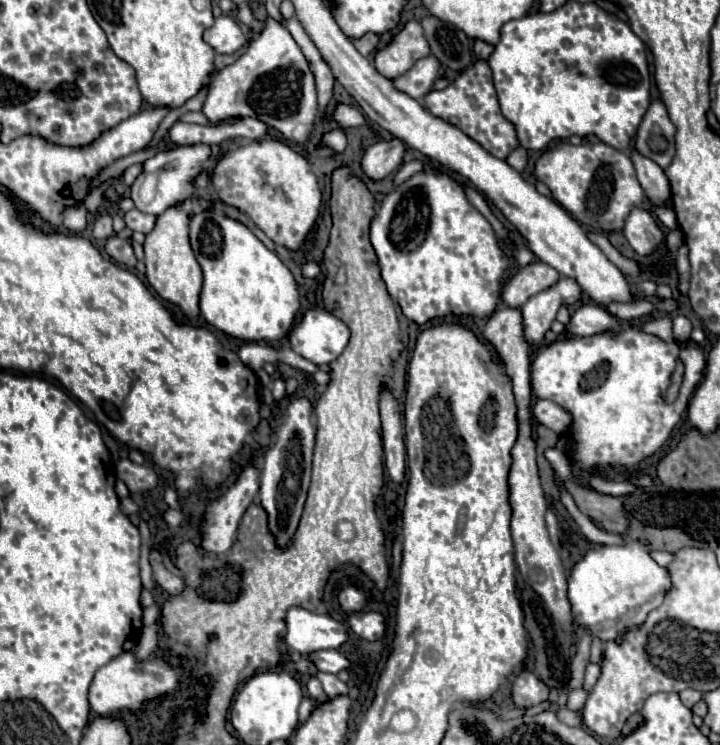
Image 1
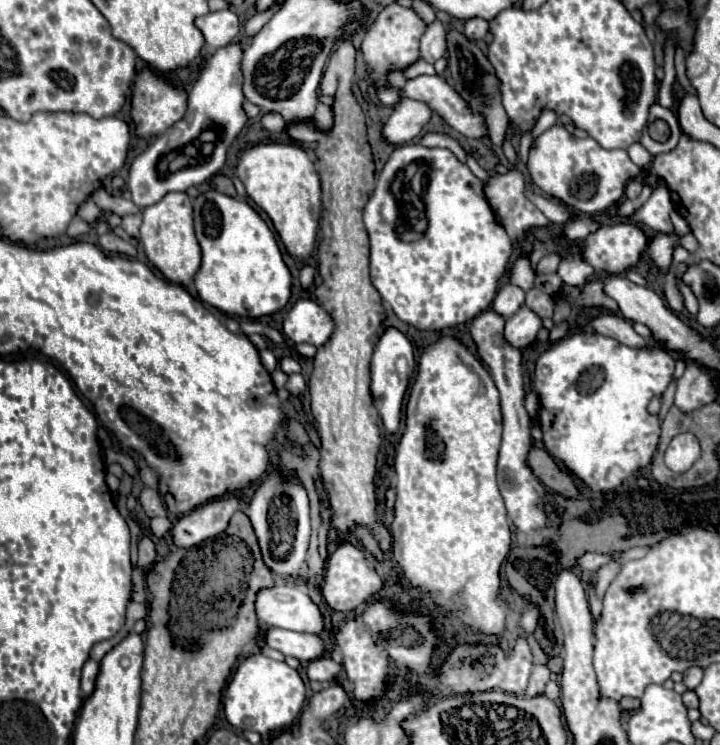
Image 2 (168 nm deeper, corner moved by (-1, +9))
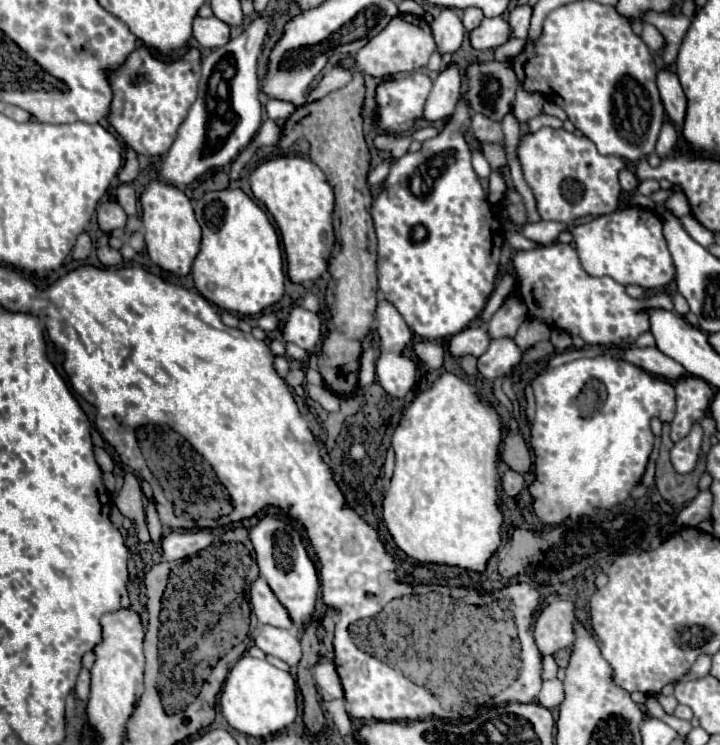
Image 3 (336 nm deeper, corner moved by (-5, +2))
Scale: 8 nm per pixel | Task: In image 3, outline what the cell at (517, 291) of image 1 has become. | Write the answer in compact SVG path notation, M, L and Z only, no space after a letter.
M511 296L489 320L487 334L493 340L495 338L513 338L525 318L527 318L527 306L517 296Z

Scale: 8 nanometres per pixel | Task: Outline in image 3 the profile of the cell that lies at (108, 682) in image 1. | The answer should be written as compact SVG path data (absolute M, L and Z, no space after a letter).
M81 670L77 676L77 684L75 684L75 694L79 700L87 700L89 698L89 670Z

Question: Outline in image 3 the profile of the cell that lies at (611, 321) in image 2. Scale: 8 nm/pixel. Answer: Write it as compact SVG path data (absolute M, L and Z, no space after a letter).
M633 346L633 348L625 350L623 358L627 362L647 370L649 374L655 374L655 376L661 376L661 378L667 378L667 380L679 380L679 378L687 376L687 370L679 362L665 356L657 348L637 348L637 346Z

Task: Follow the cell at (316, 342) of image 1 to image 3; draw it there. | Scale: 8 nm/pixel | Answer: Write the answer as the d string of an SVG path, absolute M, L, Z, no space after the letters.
M293 306L281 332L285 342L293 342L311 352L321 338L321 318L301 306Z

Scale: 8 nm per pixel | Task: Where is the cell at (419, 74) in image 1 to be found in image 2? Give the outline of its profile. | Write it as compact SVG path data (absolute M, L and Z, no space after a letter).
M431 23L421 37L421 59L427 63L435 63L445 55L445 35L443 35L443 23Z

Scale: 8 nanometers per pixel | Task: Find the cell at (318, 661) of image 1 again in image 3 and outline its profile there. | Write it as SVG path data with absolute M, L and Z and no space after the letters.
M265 624L257 630L253 640L255 640L255 646L261 648L265 654L273 654L285 660L289 666L295 666L301 660L299 638L285 628L275 628Z

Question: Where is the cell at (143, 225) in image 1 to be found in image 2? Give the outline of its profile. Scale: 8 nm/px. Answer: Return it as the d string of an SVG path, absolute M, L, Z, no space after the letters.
M103 187L93 193L93 199L95 199L95 203L97 203L103 211L111 211L111 213L117 213L117 215L121 215L121 217L125 217L125 215L135 215L135 213L141 211L133 201L123 199L123 197L113 197L113 195L105 193Z

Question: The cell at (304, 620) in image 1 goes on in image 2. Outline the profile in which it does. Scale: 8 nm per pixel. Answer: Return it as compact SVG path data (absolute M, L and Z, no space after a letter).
M277 583L273 589L259 591L257 615L267 627L281 627L313 635L319 635L325 629L319 607L301 587L291 583Z

